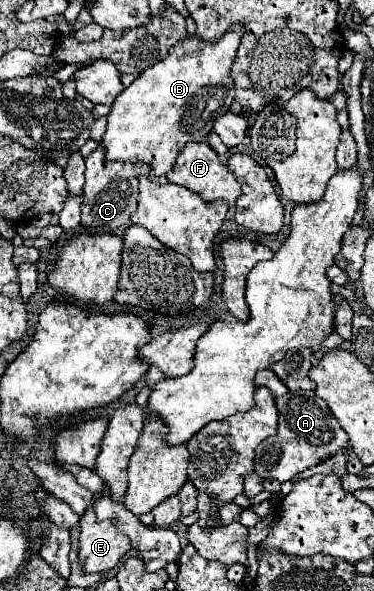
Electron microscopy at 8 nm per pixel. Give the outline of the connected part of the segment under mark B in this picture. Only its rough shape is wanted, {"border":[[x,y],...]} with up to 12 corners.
{"border":[[242,27],[176,43],[110,105],[106,161],[172,169],[234,101]]}

